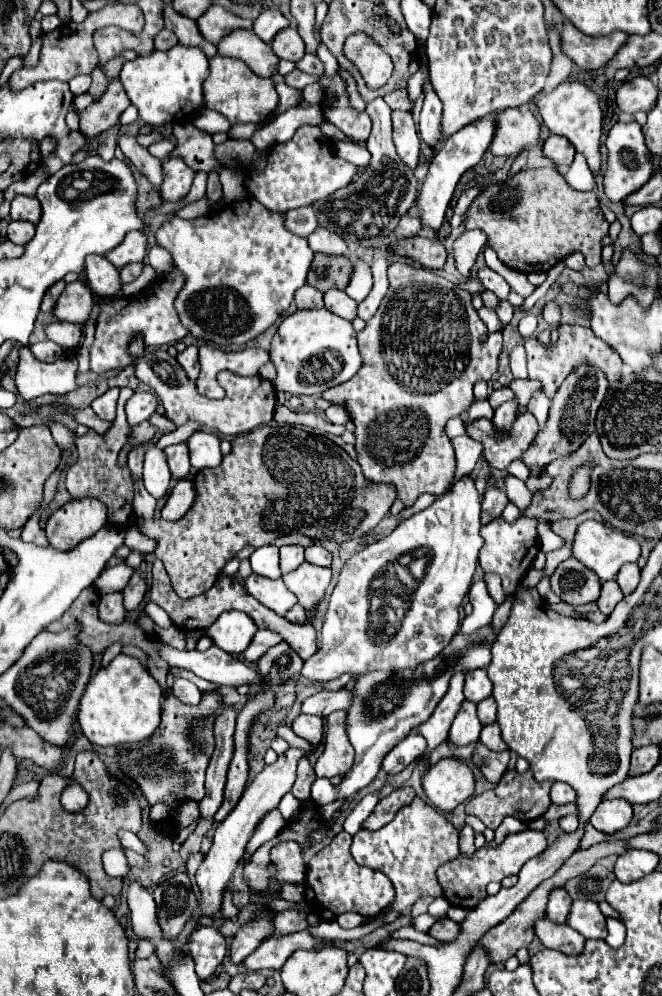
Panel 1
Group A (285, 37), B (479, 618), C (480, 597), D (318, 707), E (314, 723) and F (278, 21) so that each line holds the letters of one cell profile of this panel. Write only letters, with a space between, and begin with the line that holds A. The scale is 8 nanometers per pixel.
A
B C
D
E
F

